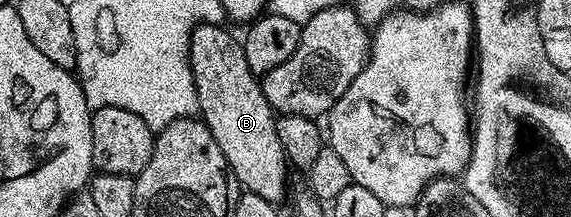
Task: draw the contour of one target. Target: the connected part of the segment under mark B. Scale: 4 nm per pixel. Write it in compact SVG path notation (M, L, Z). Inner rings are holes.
M198 24L197 29L189 35L189 65L195 78L200 119L211 130L211 138L219 142L219 150L223 150L223 158L227 158L234 181L244 191L259 194L259 198L284 201L287 196L287 161L283 146L279 146L277 116L263 94L259 77L251 70L251 66L247 66L244 43L238 37L236 40L221 24Z

